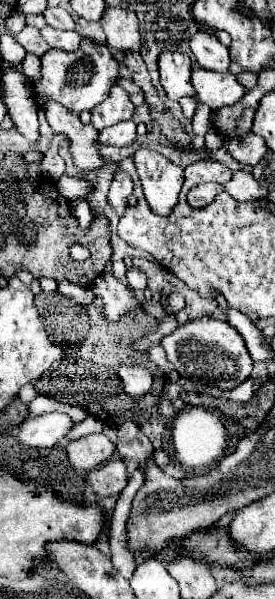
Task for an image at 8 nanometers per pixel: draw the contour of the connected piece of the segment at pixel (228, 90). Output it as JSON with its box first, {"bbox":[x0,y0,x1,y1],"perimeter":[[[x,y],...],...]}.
{"bbox":[180,67,246,121],"perimeter":[[[202,67],[192,69],[192,87],[194,87],[196,95],[180,99],[184,117],[188,121],[192,121],[196,107],[200,103],[208,105],[212,111],[218,111],[226,105],[238,103],[240,97],[246,93],[246,89],[236,81],[236,77],[232,73],[206,71]]]}

